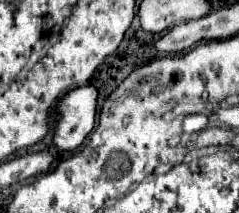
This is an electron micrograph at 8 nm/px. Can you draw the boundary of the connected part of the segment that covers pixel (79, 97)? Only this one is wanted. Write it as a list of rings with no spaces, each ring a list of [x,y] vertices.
[[[88,84],[88,86],[78,86],[74,90],[70,90],[64,100],[58,106],[58,124],[54,130],[54,144],[62,150],[76,150],[86,136],[92,132],[94,122],[96,122],[96,98],[98,98],[98,90]]]

